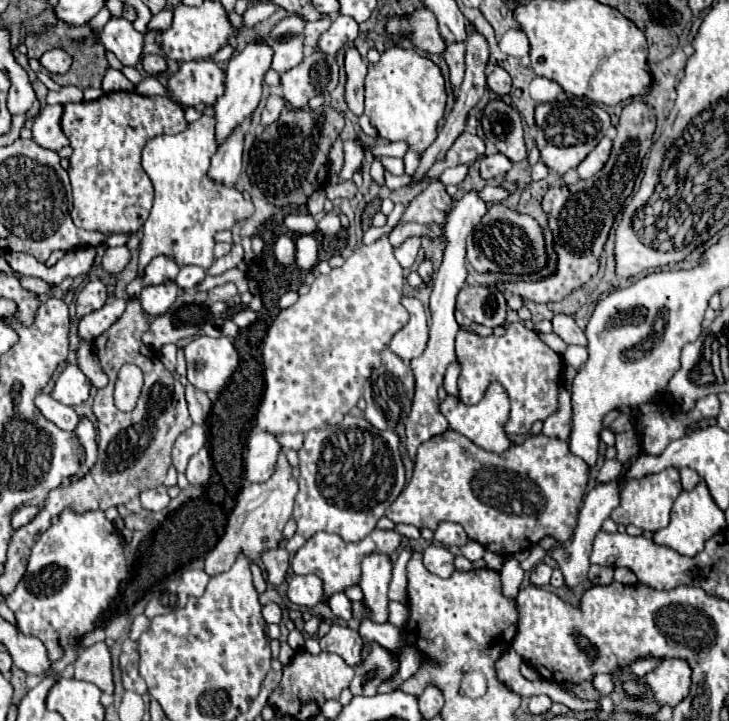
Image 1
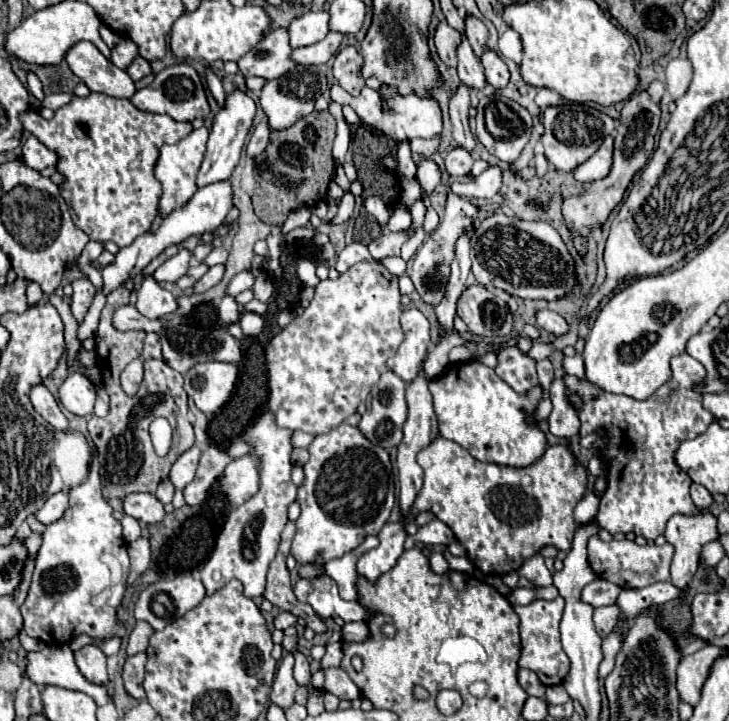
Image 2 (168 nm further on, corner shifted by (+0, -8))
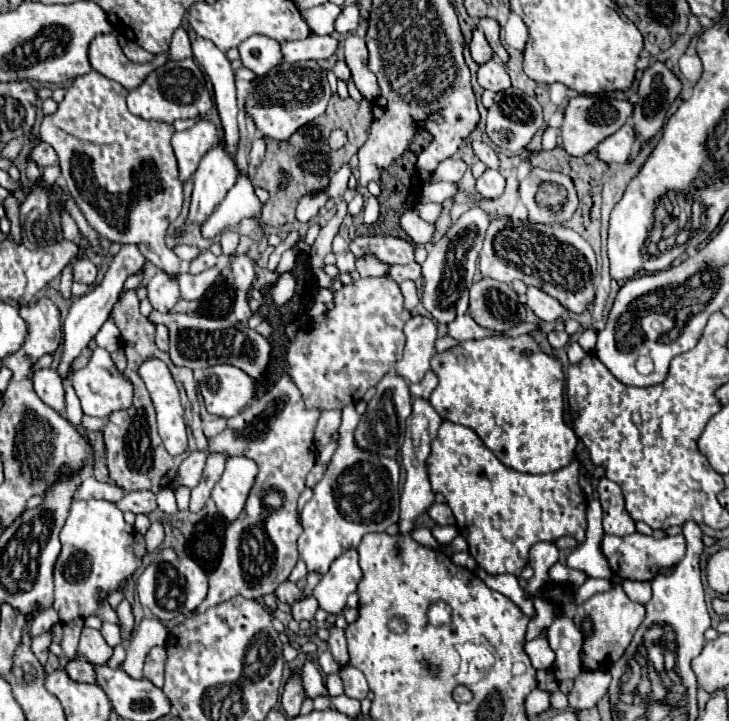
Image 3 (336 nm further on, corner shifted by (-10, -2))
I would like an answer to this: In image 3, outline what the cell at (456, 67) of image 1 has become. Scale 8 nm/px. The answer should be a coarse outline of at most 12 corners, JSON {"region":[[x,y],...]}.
{"region":[[475,140],[473,152],[487,168],[499,170],[499,158],[485,142]]}

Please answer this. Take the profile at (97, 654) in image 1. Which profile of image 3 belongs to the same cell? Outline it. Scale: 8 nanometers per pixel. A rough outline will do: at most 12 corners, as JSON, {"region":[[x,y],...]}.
{"region":[[83,628],[79,654],[93,664],[107,664],[113,648],[99,630]]}

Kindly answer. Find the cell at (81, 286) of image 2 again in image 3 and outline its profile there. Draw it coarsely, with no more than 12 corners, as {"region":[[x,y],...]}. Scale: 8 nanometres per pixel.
{"region":[[87,256],[73,266],[73,278],[91,286],[97,266]]}

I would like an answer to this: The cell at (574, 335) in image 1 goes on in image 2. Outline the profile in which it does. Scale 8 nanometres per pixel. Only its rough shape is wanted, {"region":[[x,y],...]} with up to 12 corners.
{"region":[[537,310],[539,328],[555,334],[565,334],[569,324],[553,310]]}

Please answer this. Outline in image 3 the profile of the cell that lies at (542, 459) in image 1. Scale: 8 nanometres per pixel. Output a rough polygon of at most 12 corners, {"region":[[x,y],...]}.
{"region":[[445,420],[427,458],[469,554],[519,576],[535,542],[585,536],[577,456],[507,468]]}

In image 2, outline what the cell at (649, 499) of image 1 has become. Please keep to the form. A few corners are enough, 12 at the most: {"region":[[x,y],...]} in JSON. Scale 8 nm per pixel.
{"region":[[689,354],[647,400],[567,374],[607,462],[597,524],[655,540],[699,512],[681,440],[713,422]]}

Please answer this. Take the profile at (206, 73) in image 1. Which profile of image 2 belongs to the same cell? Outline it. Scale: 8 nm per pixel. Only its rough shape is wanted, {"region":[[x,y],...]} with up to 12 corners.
{"region":[[185,62],[131,96],[143,112],[191,122],[209,114],[201,78]]}

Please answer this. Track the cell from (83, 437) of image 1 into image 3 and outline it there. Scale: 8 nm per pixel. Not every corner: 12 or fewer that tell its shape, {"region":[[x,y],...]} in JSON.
{"region":[[115,502],[71,504],[55,562],[59,622],[119,624],[99,596],[141,566]]}

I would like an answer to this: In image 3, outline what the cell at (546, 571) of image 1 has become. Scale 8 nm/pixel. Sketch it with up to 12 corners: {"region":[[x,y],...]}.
{"region":[[537,542],[529,552],[533,578],[529,592],[549,582],[559,552],[553,542]]}

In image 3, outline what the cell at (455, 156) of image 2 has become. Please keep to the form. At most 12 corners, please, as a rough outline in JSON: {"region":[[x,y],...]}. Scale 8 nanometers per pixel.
{"region":[[461,158],[443,160],[433,182],[459,182],[467,170]]}

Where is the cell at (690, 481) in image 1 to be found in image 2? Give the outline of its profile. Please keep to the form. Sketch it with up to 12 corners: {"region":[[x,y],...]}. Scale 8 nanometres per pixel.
{"region":[[701,484],[691,486],[691,498],[699,510],[713,504],[711,492]]}

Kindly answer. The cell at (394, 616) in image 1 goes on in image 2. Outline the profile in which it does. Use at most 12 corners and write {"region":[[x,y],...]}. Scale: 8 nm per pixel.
{"region":[[329,576],[301,578],[299,602],[313,606],[321,618],[361,622],[359,602],[345,602]]}

